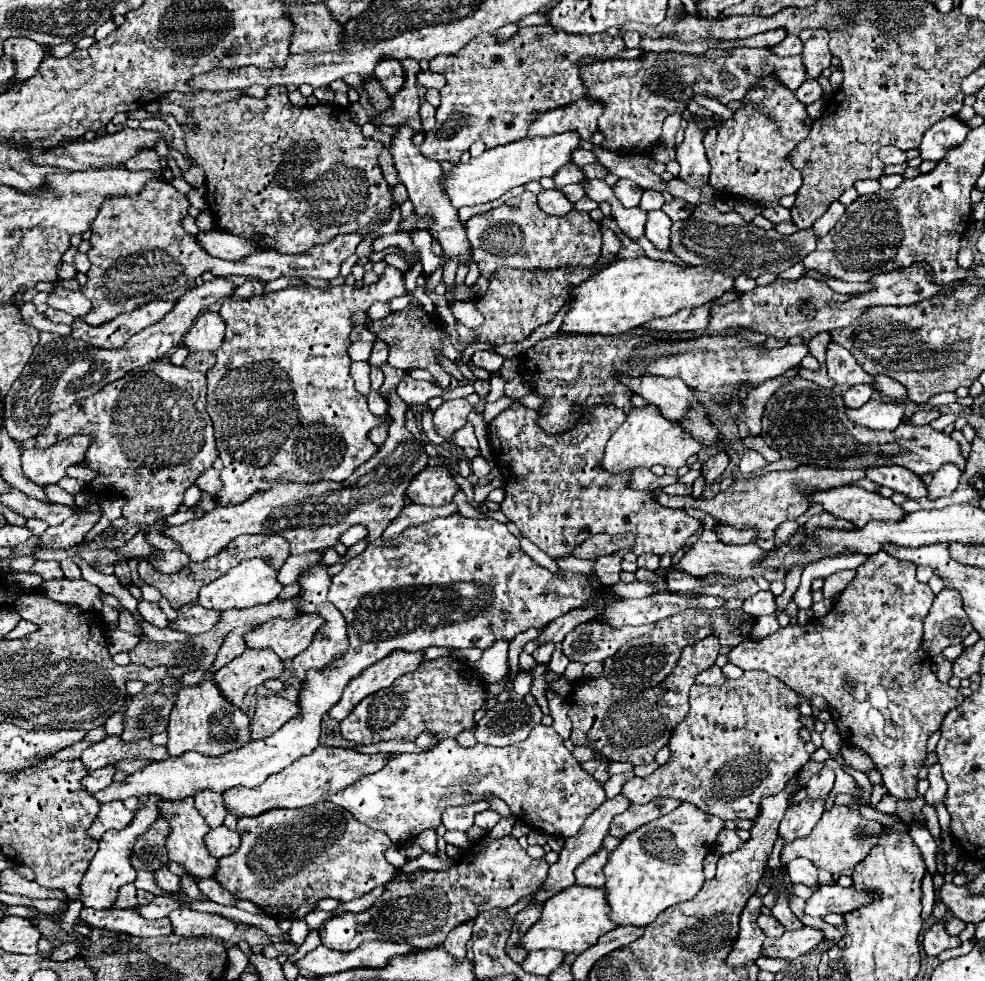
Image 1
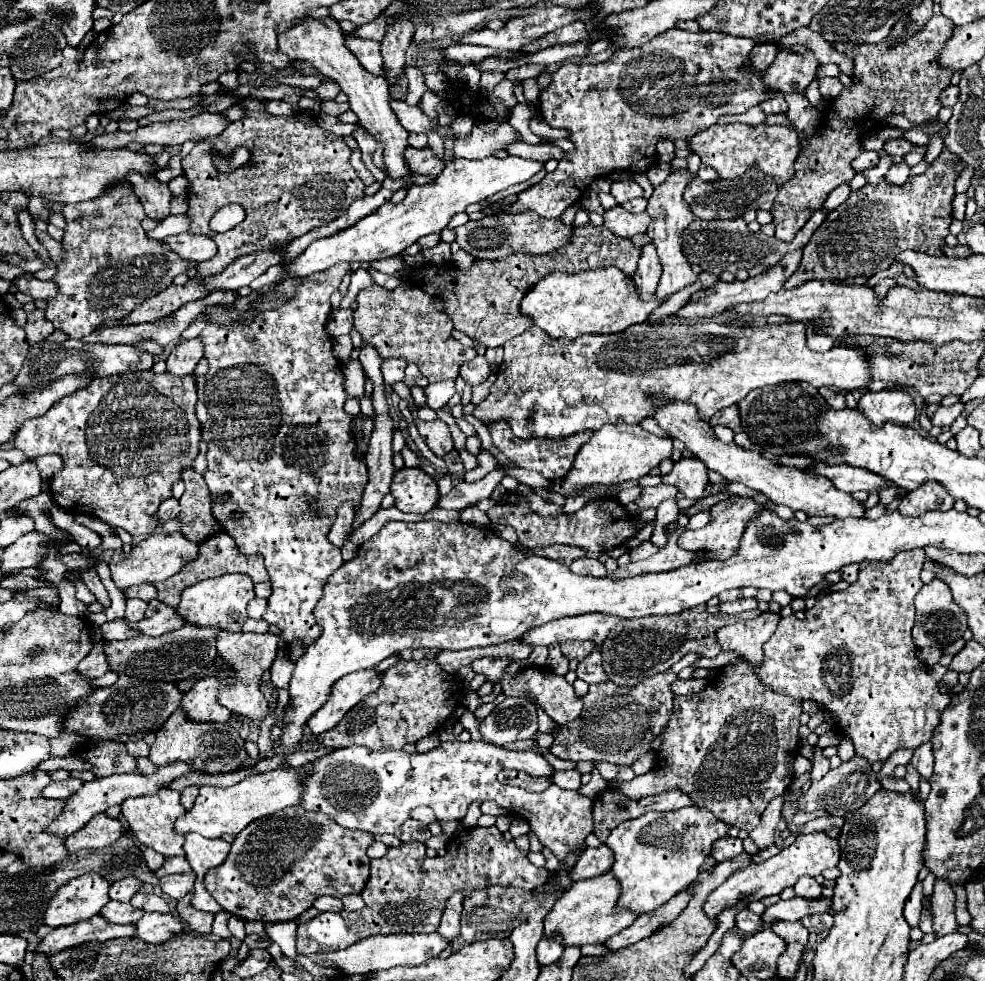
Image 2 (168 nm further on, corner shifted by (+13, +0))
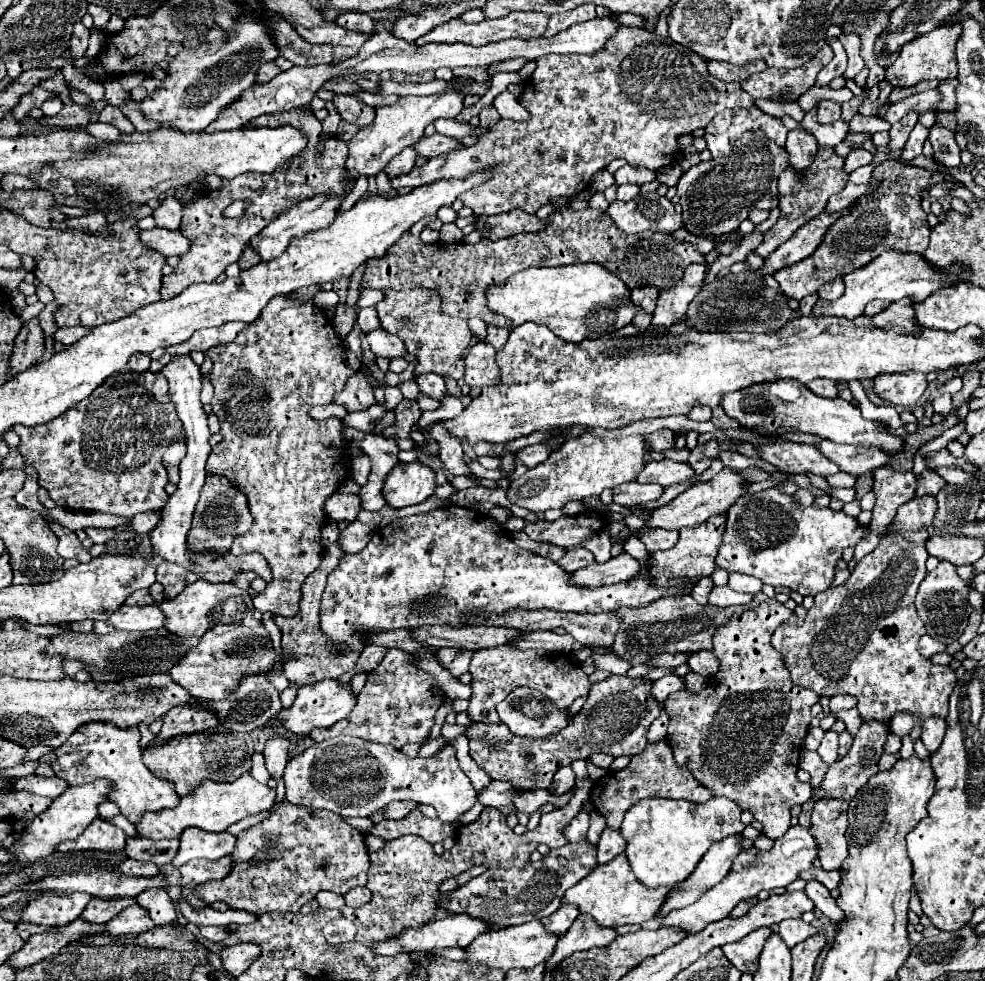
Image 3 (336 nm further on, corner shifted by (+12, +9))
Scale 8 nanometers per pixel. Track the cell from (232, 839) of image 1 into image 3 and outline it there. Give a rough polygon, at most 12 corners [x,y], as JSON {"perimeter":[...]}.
{"perimeter":[[188,828],[180,836],[178,868],[194,858],[230,854],[236,836]]}

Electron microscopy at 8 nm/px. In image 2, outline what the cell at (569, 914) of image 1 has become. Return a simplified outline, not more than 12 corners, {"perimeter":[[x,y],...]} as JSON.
{"perimeter":[[611,873],[571,883],[545,917],[543,937],[603,943],[635,915],[615,909]]}

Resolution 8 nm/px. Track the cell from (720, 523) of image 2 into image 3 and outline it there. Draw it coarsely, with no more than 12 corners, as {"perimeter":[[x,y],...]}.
{"perimeter":[[726,516],[682,528],[652,554],[650,576],[696,584],[716,570]]}

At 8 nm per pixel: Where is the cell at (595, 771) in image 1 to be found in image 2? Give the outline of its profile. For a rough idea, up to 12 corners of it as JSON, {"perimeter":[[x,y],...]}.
{"perimeter":[[577,769],[555,771],[553,781],[563,789],[579,789]]}

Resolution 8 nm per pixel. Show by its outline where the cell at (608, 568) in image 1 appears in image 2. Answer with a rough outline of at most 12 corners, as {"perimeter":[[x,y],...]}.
{"perimeter":[[583,557],[571,563],[577,575],[605,577],[599,559]]}

